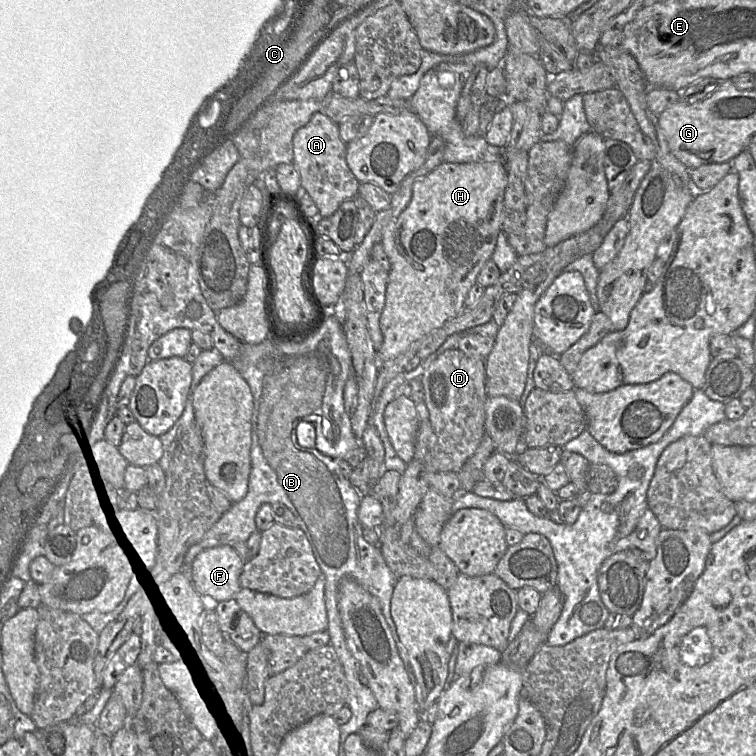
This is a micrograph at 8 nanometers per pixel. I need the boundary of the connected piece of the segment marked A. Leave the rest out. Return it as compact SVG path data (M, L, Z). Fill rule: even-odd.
M316 112L293 136L293 163L301 181L301 191L307 192L319 210L319 217L331 216L348 199L358 195L360 182L346 161L347 144L339 135L338 124L324 112Z

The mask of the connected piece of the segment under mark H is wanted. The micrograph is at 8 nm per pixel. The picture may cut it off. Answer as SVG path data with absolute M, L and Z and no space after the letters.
M502 159L490 162L442 162L413 183L412 197L401 214L383 229L381 244L391 264L385 305L380 316L383 343L377 351L379 364L396 358L416 341L458 316L464 300L476 284L484 264L491 259L502 231L504 194L508 173Z

